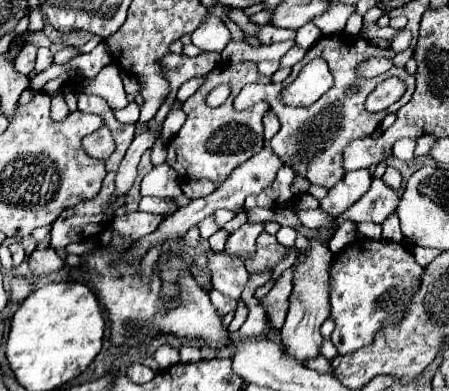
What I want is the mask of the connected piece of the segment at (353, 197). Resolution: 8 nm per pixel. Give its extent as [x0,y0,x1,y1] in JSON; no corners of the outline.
[320,168,372,234]

